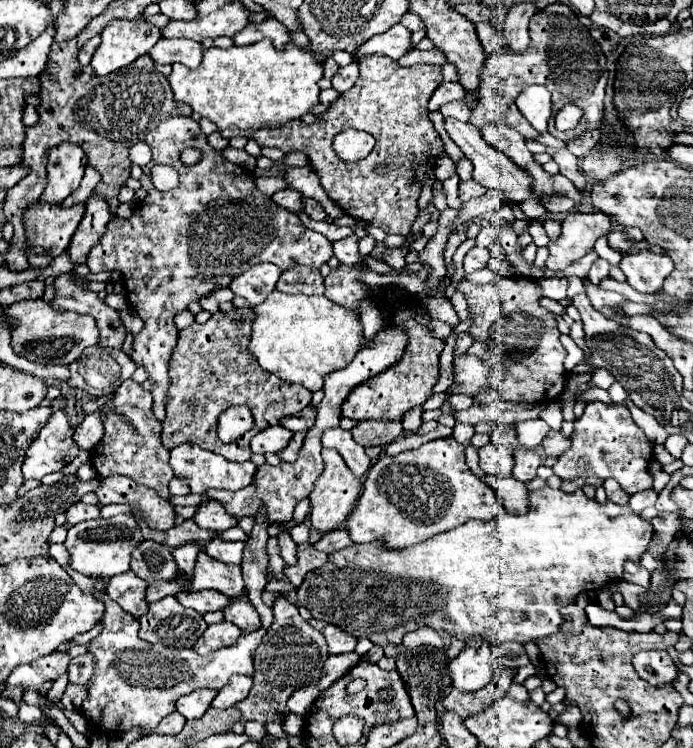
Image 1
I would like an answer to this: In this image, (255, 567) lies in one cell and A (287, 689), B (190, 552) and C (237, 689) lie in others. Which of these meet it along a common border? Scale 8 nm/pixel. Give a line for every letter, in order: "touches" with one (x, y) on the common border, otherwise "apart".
A: touches (273, 617)
B: apart
C: apart

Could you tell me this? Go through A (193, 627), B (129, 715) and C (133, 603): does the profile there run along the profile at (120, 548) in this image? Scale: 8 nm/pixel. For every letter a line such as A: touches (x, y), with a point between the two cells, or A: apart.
A: apart
B: touches (75, 569)
C: touches (116, 574)

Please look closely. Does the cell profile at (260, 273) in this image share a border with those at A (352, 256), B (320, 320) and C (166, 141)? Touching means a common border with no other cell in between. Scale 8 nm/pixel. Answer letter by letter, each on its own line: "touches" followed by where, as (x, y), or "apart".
A: apart
B: touches (265, 299)
C: touches (255, 265)

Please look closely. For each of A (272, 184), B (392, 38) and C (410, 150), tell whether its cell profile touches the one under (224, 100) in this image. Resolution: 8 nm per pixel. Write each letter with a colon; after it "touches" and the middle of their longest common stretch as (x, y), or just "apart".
A: apart
B: apart
C: touches (277, 127)

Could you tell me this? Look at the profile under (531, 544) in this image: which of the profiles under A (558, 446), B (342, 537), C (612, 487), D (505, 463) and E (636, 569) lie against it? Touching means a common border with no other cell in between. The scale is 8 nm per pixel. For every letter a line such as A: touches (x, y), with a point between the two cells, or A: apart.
A: apart
B: touches (341, 549)
C: touches (617, 503)
D: apart
E: touches (624, 564)

